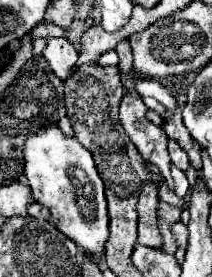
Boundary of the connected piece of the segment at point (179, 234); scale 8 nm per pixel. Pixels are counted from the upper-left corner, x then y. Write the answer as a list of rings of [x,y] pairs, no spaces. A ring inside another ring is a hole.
[[[174,222],[172,226],[170,226],[170,230],[172,230],[172,234],[174,234],[174,238],[176,238],[176,244],[178,244],[178,250],[176,250],[176,258],[182,258],[184,260],[184,248],[186,248],[186,242],[188,242],[188,230],[186,230],[186,226],[182,224],[182,222]]]

